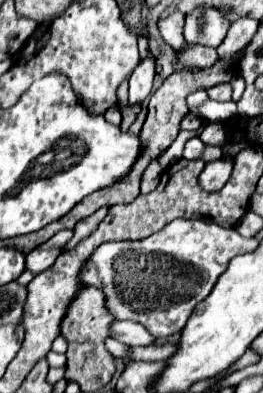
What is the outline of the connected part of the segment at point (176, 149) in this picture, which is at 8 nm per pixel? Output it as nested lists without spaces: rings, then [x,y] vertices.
[[[180,130],[174,142],[159,157],[158,162],[161,167],[167,169],[170,165],[181,159],[185,143],[194,136],[197,136],[196,131]]]

